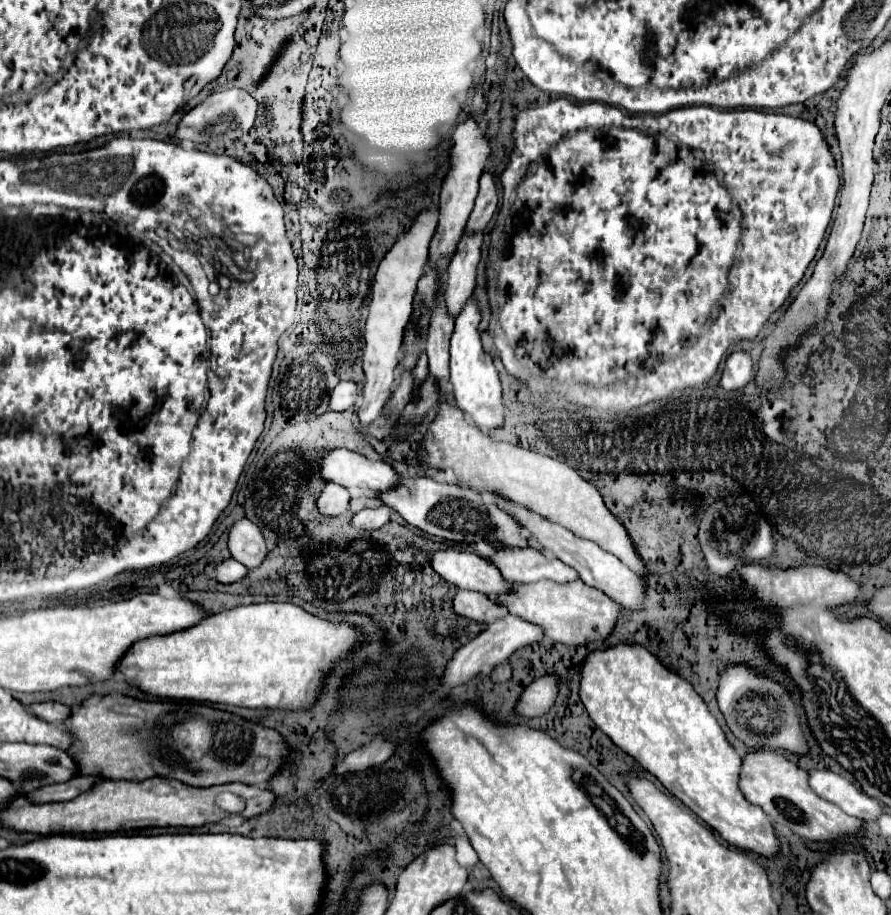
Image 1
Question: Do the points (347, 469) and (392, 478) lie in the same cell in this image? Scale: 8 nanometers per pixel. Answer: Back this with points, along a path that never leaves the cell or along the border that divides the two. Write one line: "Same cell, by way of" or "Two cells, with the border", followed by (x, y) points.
Same cell, by way of (369, 473)

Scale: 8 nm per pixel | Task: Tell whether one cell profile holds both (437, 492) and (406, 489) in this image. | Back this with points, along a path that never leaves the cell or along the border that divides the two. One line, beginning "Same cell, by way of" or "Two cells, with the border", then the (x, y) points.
Same cell, by way of (415, 508)

